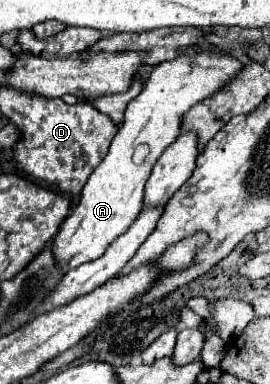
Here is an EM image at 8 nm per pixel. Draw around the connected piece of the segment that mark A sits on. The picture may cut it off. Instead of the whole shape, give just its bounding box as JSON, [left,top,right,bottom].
[53,45,249,273]

